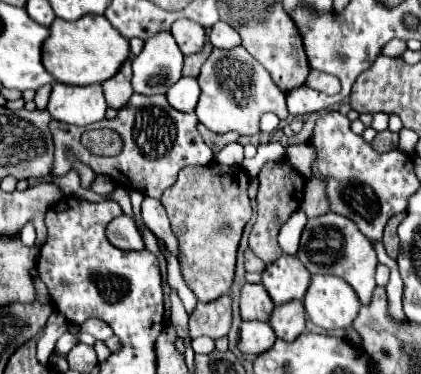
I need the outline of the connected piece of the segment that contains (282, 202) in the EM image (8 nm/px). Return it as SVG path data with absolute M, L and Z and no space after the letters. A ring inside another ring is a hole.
M284 159L282 163L268 163L262 173L258 175L260 187L258 187L258 195L256 195L256 203L258 203L258 217L256 223L252 227L250 233L250 249L264 261L264 263L272 263L276 261L282 251L280 245L276 241L278 229L282 227L282 223L286 223L286 219L296 211L296 207L300 205L302 199L302 191L304 191L304 177L296 175L296 171L290 167L290 163ZM296 189L298 189L298 205L296 205Z

